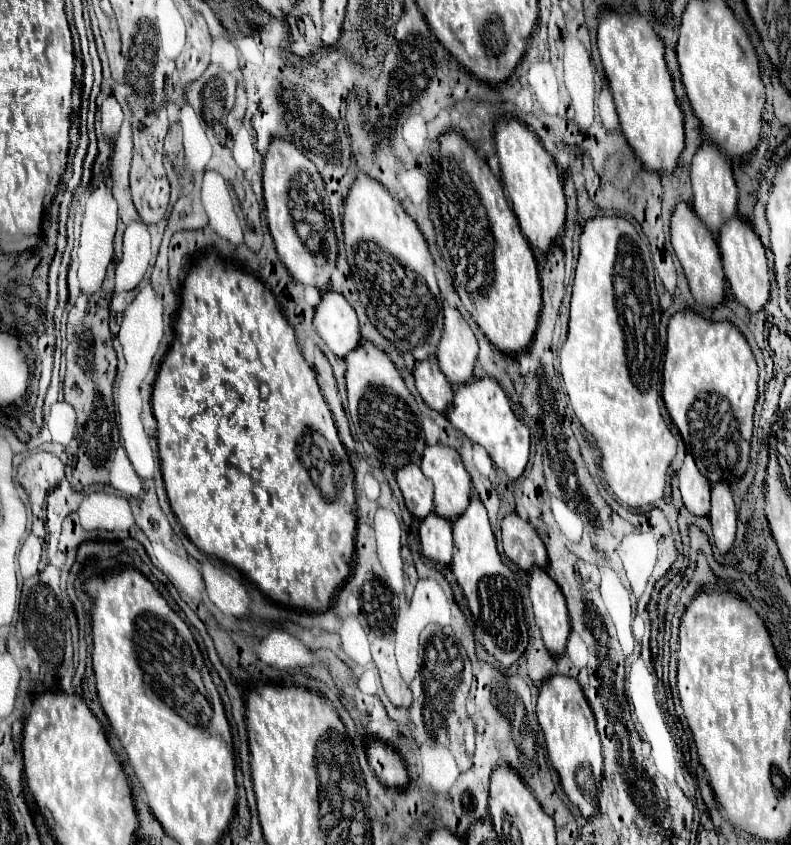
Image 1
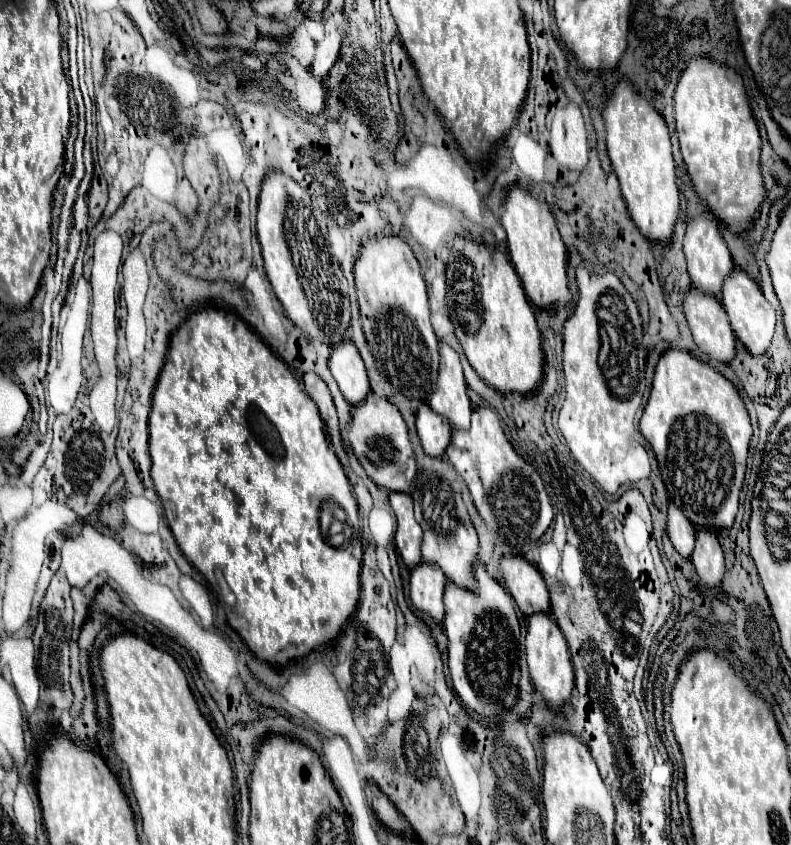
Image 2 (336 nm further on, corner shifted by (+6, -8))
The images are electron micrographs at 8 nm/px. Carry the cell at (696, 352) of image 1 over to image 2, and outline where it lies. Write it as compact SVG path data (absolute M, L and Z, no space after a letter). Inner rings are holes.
M669 349L661 355L655 367L653 389L641 415L639 427L643 437L653 447L671 501L683 509L689 521L697 529L731 527L737 515L739 491L743 485L749 453L749 439L753 435L749 411L737 387L729 379L725 379L717 369L713 369L705 361L699 361L689 351Z

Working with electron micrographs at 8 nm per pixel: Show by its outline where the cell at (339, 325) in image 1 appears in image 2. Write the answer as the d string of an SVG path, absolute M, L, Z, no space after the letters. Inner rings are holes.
M341 339L333 345L329 357L329 369L343 393L343 397L355 405L369 395L369 379L363 367L363 359L349 339Z

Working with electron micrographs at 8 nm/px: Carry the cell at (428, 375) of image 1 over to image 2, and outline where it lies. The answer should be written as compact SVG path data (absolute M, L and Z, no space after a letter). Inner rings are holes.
M421 403L417 409L417 433L427 455L443 455L451 441L449 421L437 415L427 403Z

